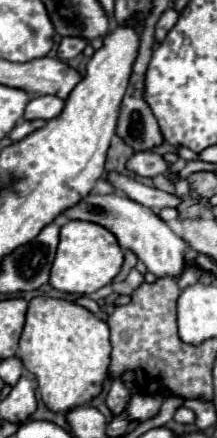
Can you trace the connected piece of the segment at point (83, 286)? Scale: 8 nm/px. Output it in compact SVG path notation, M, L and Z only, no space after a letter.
M68 221L60 229L60 245L52 265L50 285L64 293L90 295L100 287L110 285L112 279L120 273L122 263L124 263L124 251L108 229L88 221Z

